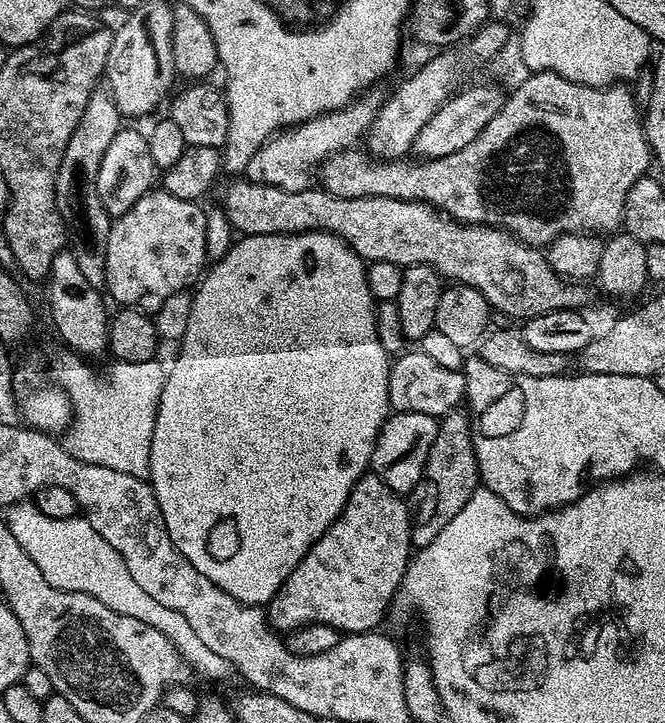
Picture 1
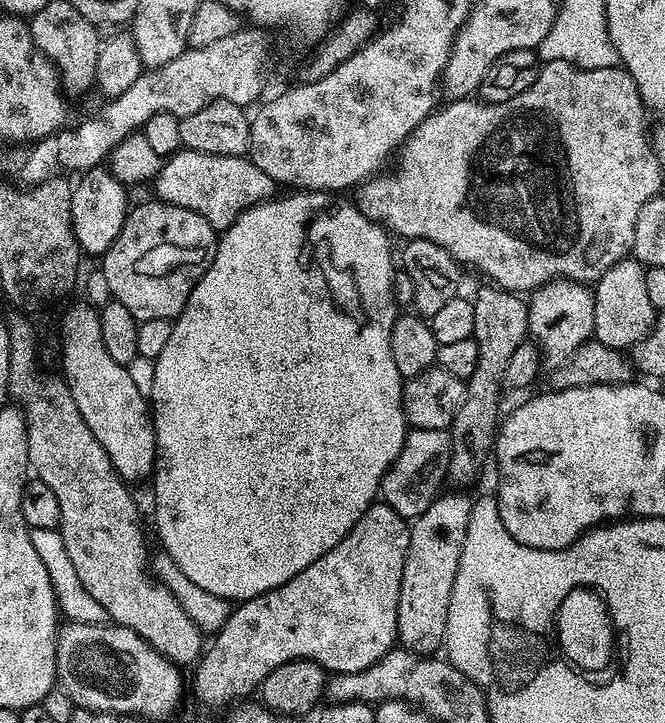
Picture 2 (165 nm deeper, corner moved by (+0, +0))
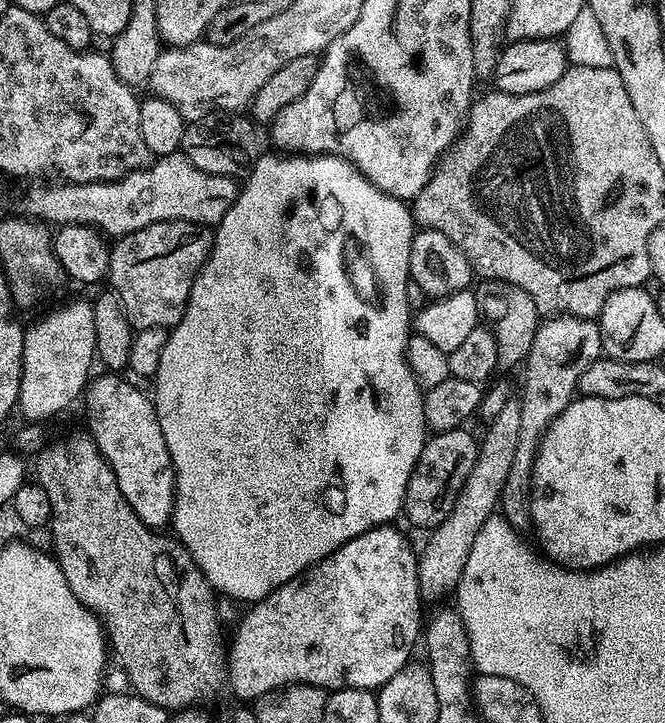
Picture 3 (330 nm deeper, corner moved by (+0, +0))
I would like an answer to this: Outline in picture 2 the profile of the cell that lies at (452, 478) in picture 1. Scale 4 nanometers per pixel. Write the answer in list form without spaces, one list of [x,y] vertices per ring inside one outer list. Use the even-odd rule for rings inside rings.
[[[488,286],[484,288],[477,296],[474,296],[472,305],[474,306],[474,330],[472,339],[478,342],[478,366],[474,366],[474,374],[466,381],[466,398],[462,402],[458,414],[454,418],[450,435],[452,437],[452,454],[450,456],[450,466],[448,467],[448,480],[453,485],[464,486],[468,484],[484,468],[484,463],[489,463],[490,457],[494,452],[496,443],[496,434],[498,425],[502,420],[502,411],[500,412],[500,388],[505,387],[504,375],[506,366],[510,358],[514,355],[514,350],[522,346],[530,336],[528,331],[528,300],[523,295],[510,292],[507,288],[499,286]]]

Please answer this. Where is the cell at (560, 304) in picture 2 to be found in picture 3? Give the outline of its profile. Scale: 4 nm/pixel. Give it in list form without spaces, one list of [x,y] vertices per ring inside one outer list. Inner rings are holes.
[[[575,316],[548,318],[541,323],[534,338],[534,346],[530,346],[530,354],[526,361],[526,378],[524,380],[524,396],[519,399],[522,410],[522,426],[518,433],[518,447],[514,454],[514,463],[510,465],[510,474],[506,474],[506,486],[500,491],[499,515],[515,530],[528,528],[532,522],[532,476],[536,469],[536,456],[541,448],[549,428],[562,412],[577,399],[582,374],[595,360],[601,359],[602,351],[598,323]]]

